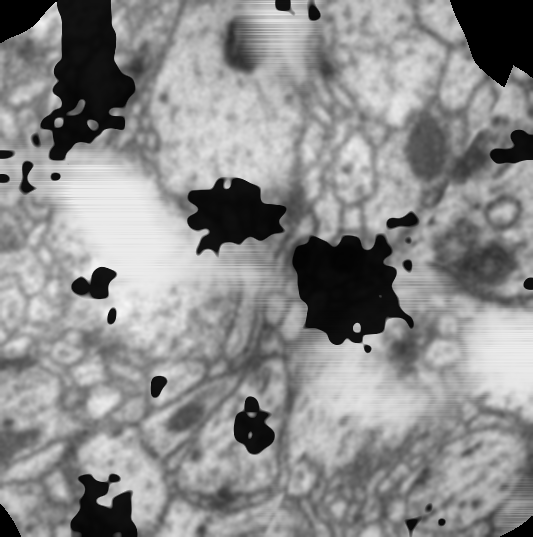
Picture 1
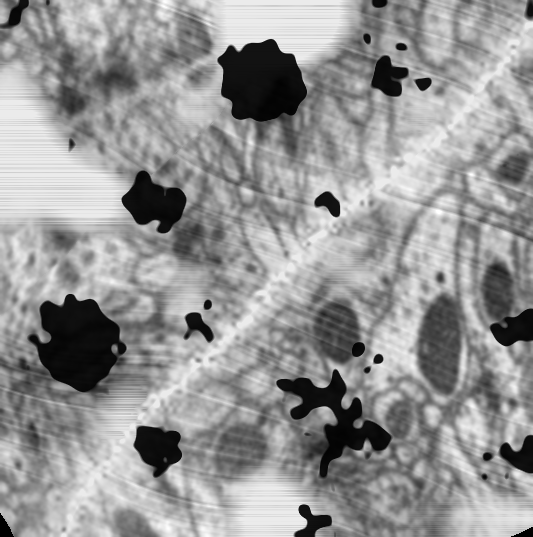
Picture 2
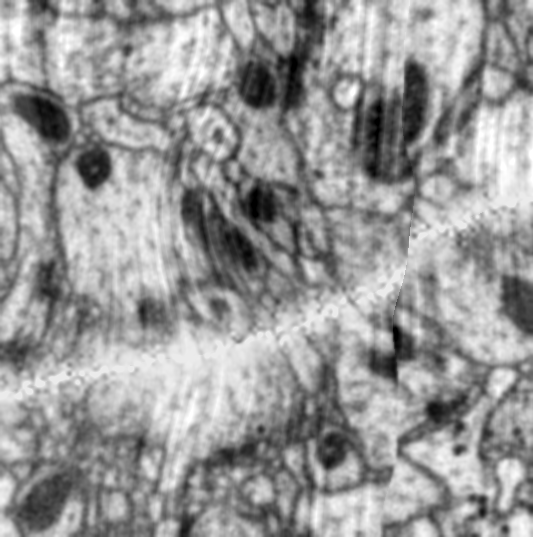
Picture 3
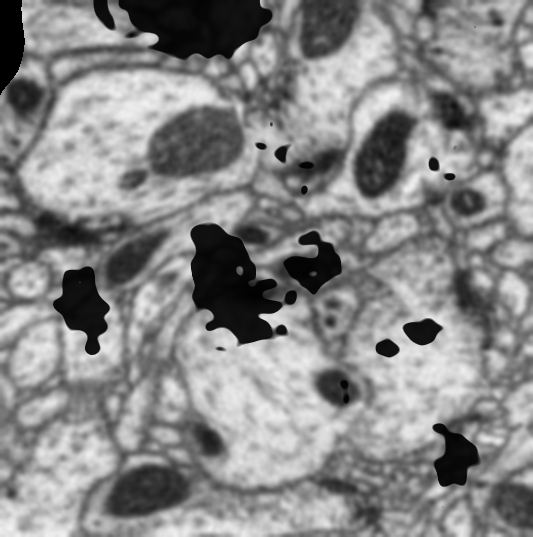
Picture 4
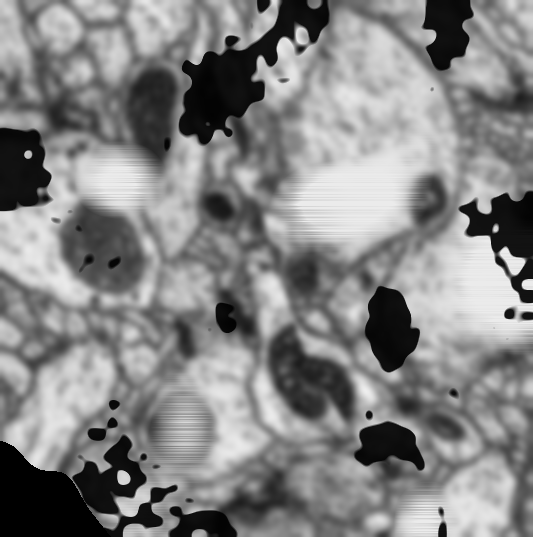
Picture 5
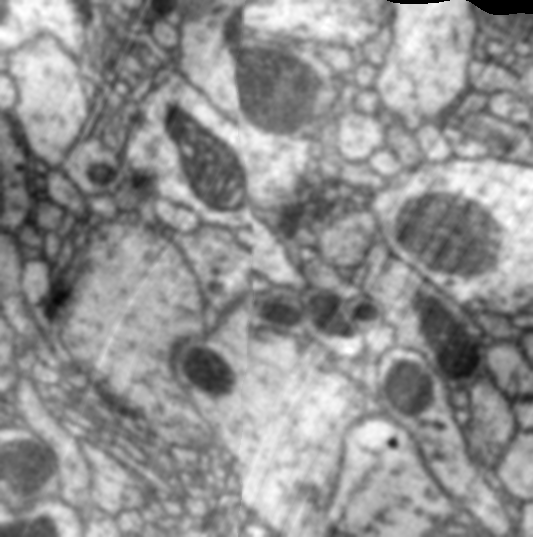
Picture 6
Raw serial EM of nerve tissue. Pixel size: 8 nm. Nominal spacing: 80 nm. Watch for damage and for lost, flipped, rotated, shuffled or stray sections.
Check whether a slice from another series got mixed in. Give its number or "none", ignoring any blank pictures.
2

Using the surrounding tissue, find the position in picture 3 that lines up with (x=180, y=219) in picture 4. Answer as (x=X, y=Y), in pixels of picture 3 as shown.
(x=283, y=137)

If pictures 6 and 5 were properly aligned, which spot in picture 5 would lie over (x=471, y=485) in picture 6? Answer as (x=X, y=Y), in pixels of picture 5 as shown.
(x=212, y=12)

